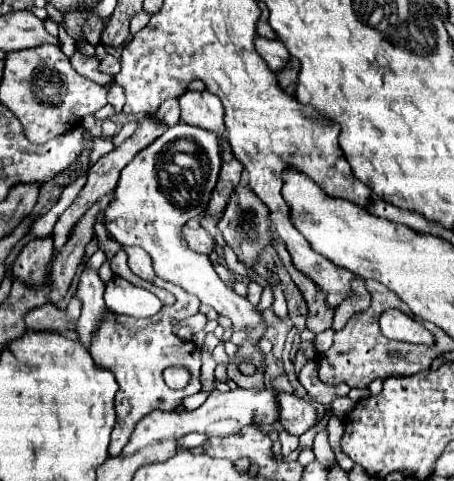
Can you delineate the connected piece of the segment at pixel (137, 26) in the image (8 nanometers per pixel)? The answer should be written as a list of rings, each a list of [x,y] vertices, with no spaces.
[[[145,10],[137,12],[131,20],[131,34],[137,34],[141,28],[145,28],[145,24],[149,24],[149,18],[151,18],[151,14]]]

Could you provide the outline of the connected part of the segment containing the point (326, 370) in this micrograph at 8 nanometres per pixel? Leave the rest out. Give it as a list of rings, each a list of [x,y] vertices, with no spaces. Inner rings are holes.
[[[365,280],[365,288],[371,294],[371,306],[347,322],[347,326],[335,334],[335,342],[329,348],[329,352],[319,354],[317,358],[317,370],[319,370],[319,380],[325,384],[341,384],[345,382],[349,388],[367,388],[375,378],[389,378],[389,376],[409,376],[421,370],[427,370],[425,362],[425,346],[415,346],[407,342],[393,342],[387,340],[381,330],[379,330],[379,316],[387,308],[399,308],[409,312],[407,304],[387,290],[383,284],[377,280]]]

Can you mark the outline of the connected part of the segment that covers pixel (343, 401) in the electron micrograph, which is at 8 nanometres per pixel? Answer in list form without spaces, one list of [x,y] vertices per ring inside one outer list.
[[[343,396],[343,398],[335,398],[333,402],[331,402],[331,408],[333,408],[333,412],[335,412],[335,416],[339,416],[341,420],[353,410],[353,400],[349,398],[349,396]]]

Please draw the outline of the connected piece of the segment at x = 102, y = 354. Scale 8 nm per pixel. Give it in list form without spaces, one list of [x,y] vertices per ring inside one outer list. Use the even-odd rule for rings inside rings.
[[[124,246],[123,249],[128,255],[128,266],[140,278],[169,290],[171,294],[175,294],[177,302],[169,308],[163,308],[159,314],[151,316],[151,318],[131,318],[131,316],[121,316],[115,314],[111,310],[107,310],[105,320],[97,326],[97,336],[91,344],[91,358],[95,362],[95,366],[111,370],[119,390],[115,394],[115,414],[117,414],[117,428],[111,434],[111,444],[109,444],[109,456],[117,456],[121,454],[123,446],[129,442],[129,436],[135,428],[135,424],[149,412],[153,410],[165,410],[171,412],[177,406],[181,406],[185,396],[191,396],[195,392],[201,390],[199,384],[199,368],[201,368],[201,350],[193,344],[193,342],[185,342],[181,338],[177,338],[171,332],[171,320],[185,320],[193,314],[197,314],[199,310],[199,302],[193,294],[181,290],[177,284],[165,282],[156,274],[151,266],[152,259],[149,254],[139,247]],[[173,364],[183,364],[191,370],[193,378],[189,382],[189,388],[183,390],[171,390],[165,382],[163,382],[163,370],[167,366]]]

